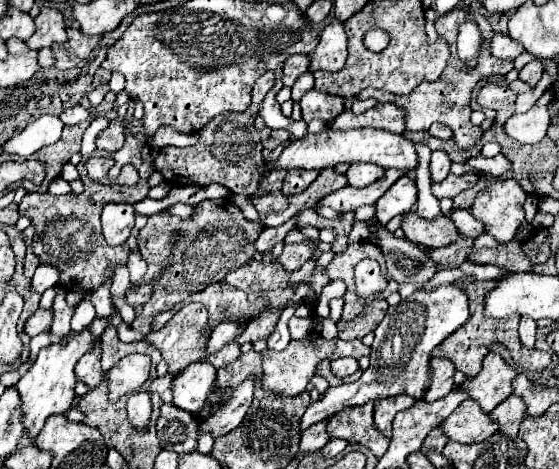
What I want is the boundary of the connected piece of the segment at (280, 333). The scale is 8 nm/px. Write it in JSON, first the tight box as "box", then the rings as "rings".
{"box":[267,300,305,350],"rings":[[[297,300],[297,302],[291,302],[279,316],[277,324],[275,324],[275,330],[271,332],[271,336],[267,338],[267,348],[271,350],[283,350],[287,344],[289,344],[289,330],[287,330],[287,322],[289,322],[289,316],[295,314],[295,308],[299,304],[305,304],[305,300]]]}

